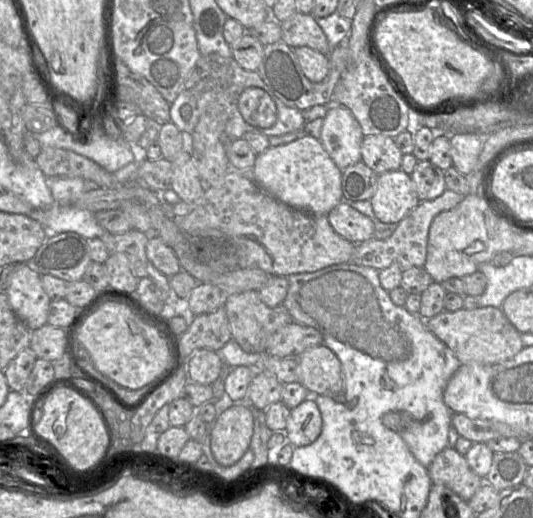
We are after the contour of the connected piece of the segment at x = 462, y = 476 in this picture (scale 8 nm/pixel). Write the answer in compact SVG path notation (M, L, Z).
M446 447L427 468L432 484L444 485L469 501L484 483L454 447Z

